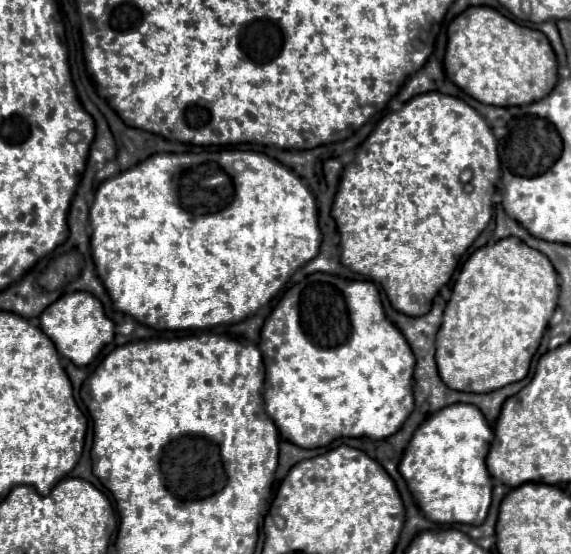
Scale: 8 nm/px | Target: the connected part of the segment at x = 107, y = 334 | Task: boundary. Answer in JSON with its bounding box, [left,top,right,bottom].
[40,291,114,367]

